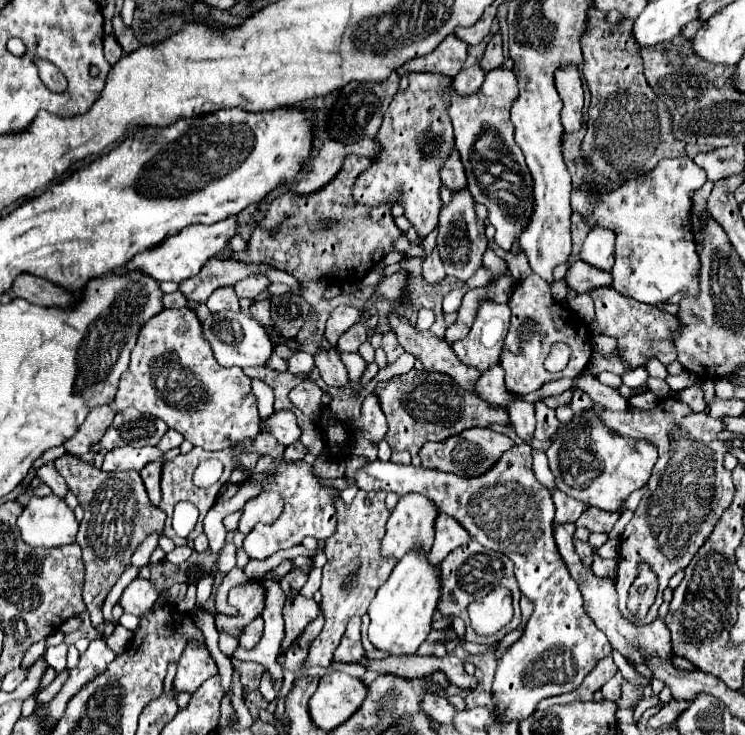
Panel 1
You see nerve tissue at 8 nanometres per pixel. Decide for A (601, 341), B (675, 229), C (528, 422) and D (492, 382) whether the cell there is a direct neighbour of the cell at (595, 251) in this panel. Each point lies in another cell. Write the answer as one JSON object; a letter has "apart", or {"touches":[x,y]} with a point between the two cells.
{"A":"apart","B":{"touches":[614,241]},"C":"apart","D":"apart"}

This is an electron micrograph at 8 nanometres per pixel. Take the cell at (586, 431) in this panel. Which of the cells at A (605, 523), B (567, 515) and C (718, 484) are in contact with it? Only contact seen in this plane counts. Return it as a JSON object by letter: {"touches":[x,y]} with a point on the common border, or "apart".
{"A":{"touches":[604,510]},"B":{"touches":[571,497]},"C":{"touches":[633,439]}}

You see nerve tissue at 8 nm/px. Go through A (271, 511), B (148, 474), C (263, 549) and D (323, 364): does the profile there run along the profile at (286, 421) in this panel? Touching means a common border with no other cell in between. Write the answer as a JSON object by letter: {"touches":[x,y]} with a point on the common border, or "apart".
{"A":"apart","B":"apart","C":{"touches":[274,437]},"D":"apart"}

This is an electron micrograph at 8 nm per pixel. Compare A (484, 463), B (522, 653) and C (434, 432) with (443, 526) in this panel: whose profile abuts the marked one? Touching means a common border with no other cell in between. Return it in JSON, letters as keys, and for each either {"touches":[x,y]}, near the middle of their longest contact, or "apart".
{"A":"apart","B":{"touches":[457,523]},"C":"apart"}

